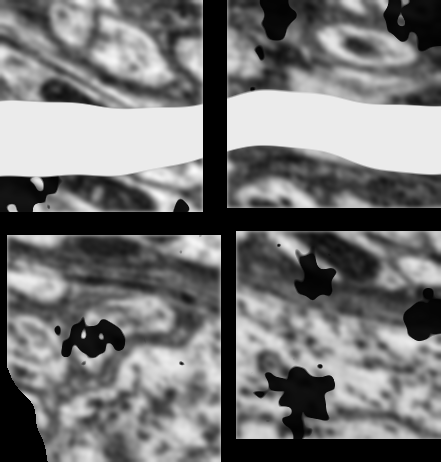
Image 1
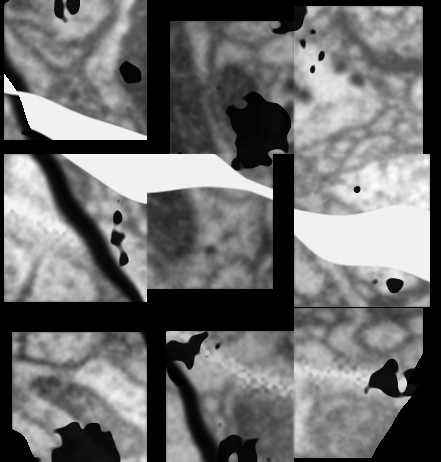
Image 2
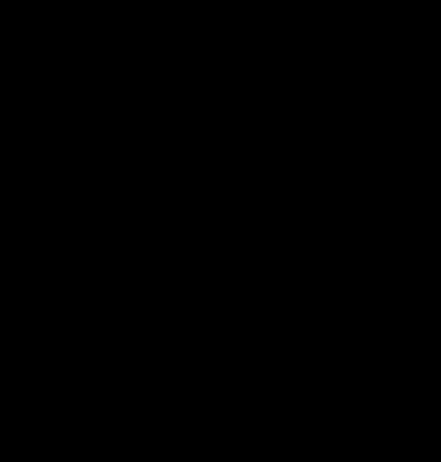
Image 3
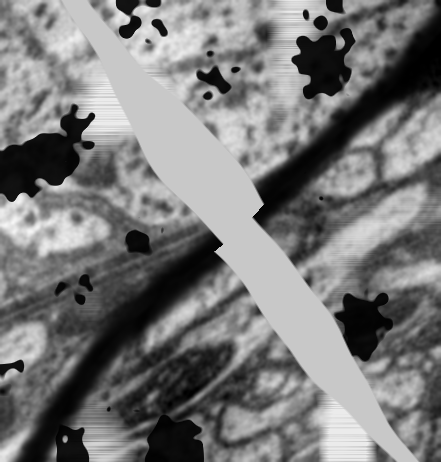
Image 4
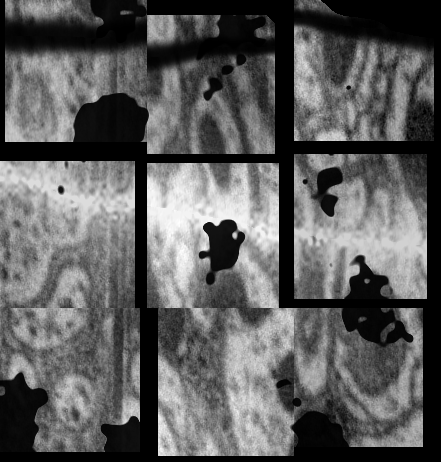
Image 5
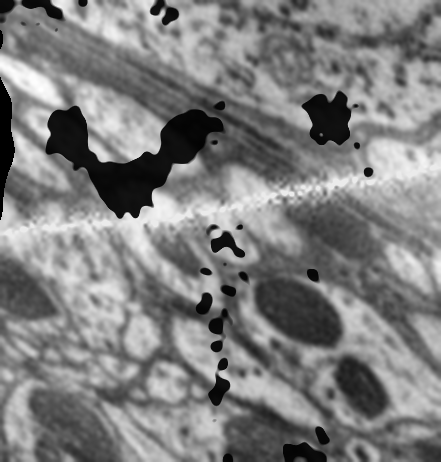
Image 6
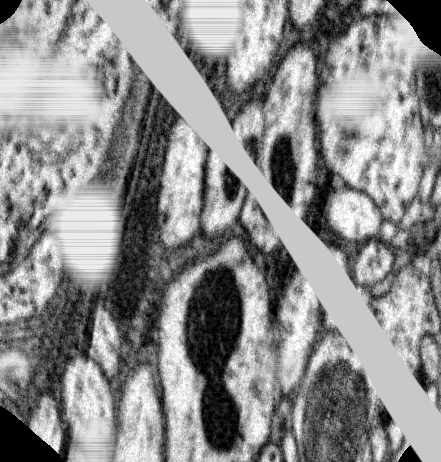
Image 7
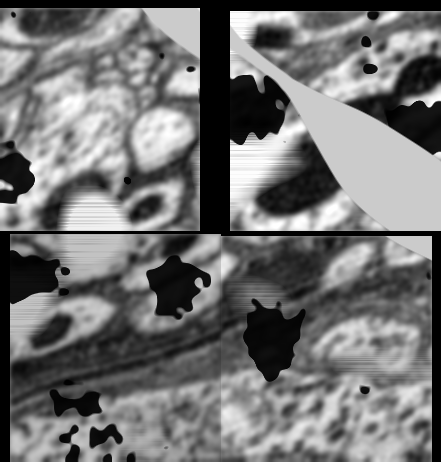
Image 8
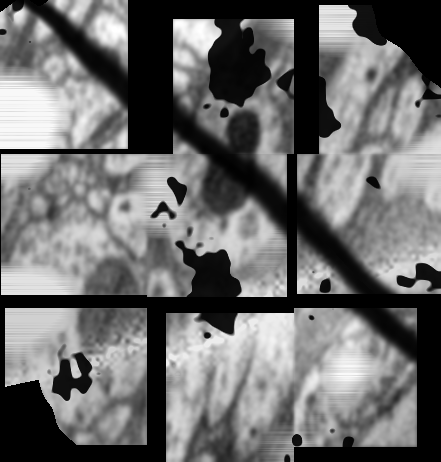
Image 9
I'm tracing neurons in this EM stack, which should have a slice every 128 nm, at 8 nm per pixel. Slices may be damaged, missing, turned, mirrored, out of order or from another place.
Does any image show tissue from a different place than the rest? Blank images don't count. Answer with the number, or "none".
2

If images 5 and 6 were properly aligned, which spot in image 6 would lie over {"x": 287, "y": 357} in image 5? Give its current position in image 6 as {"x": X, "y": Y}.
{"x": 339, "y": 373}

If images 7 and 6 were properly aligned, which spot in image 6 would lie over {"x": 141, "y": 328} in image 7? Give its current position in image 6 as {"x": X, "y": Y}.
{"x": 351, "y": 263}

